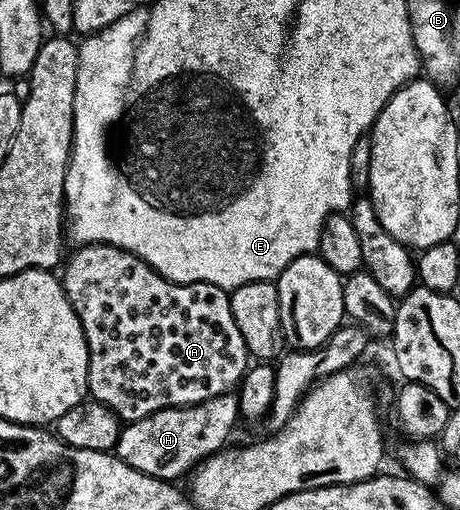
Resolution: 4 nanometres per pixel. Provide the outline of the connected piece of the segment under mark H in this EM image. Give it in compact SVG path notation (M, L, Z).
M235 392L223 393L214 399L206 399L197 405L187 405L186 407L174 407L173 409L163 409L146 419L129 421L120 430L120 438L115 447L115 454L134 467L134 471L142 471L151 477L157 477L163 481L175 482L176 477L180 477L184 472L193 470L206 457L220 452L229 444L228 436L232 433L236 421L240 417L240 399Z

